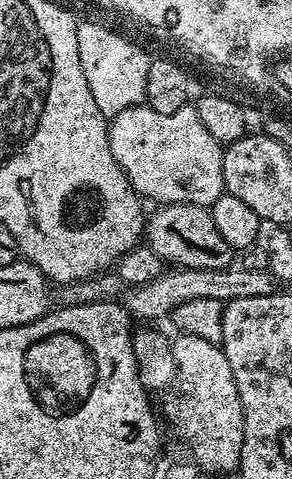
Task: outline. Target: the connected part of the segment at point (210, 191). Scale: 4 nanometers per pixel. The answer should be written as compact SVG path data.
M147 104L140 106L132 106L123 112L112 115L109 122L109 143L111 144L111 156L115 156L115 160L119 164L119 168L123 168L123 172L127 176L127 180L133 186L133 190L142 199L157 202L153 204L168 204L170 202L182 202L183 204L199 204L200 206L210 207L215 200L219 200L219 196L226 193L225 181L223 180L223 156L225 151L222 143L215 140L215 136L211 136L211 132L207 132L207 128L203 128L203 120L199 120L196 109L192 105L179 108L179 112L171 112L170 114L160 114L155 112Z

